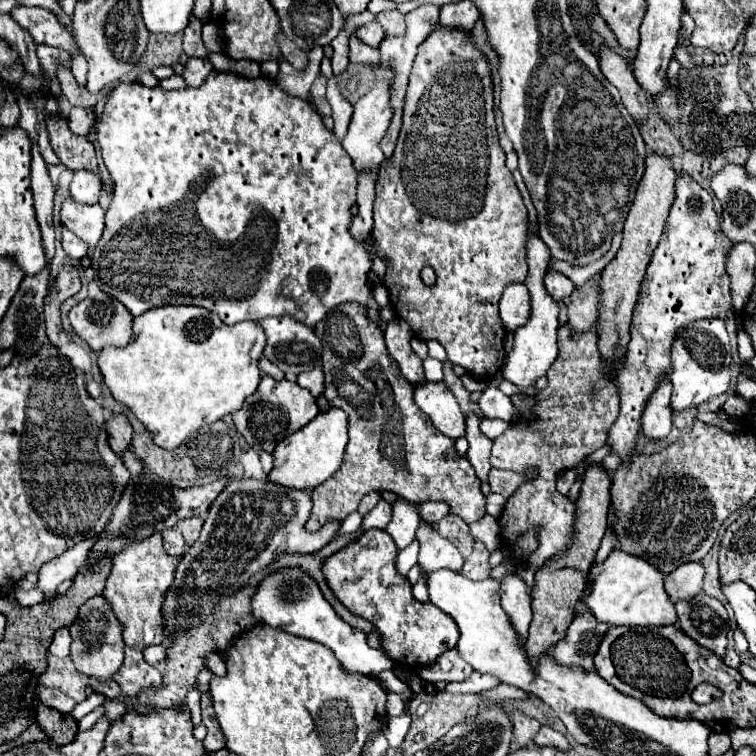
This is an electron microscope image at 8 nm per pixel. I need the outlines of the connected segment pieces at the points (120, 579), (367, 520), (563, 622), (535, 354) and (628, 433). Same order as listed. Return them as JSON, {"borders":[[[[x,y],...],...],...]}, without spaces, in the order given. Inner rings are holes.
{"borders":[[[[155,532],[147,540],[133,542],[129,544],[121,554],[113,558],[113,570],[109,572],[109,578],[105,582],[105,590],[101,596],[105,598],[107,604],[111,604],[113,614],[121,622],[123,628],[123,642],[125,642],[125,660],[119,672],[113,676],[113,680],[119,684],[119,688],[137,698],[143,690],[157,690],[161,688],[161,672],[153,666],[149,666],[143,660],[143,650],[151,644],[161,644],[163,640],[163,618],[161,618],[161,604],[163,596],[169,590],[175,568],[177,568],[177,558],[171,558],[163,550],[161,534]]],[[[379,500],[379,504],[363,518],[361,530],[369,530],[369,528],[385,528],[389,520],[391,520],[391,504],[387,504],[385,500]]],[[[593,464],[591,468],[587,468],[585,476],[583,476],[581,494],[579,494],[579,500],[577,500],[575,542],[563,556],[553,558],[547,566],[543,566],[535,572],[535,586],[531,590],[533,620],[531,620],[531,626],[529,626],[529,636],[525,640],[525,652],[527,652],[527,658],[529,658],[533,668],[537,666],[539,658],[543,654],[549,654],[551,648],[555,646],[555,642],[559,642],[565,636],[565,630],[569,628],[569,624],[575,616],[575,604],[585,590],[589,566],[595,558],[595,552],[599,548],[601,538],[605,536],[607,508],[611,504],[609,488],[611,488],[611,480],[599,468],[599,464]]],[[[529,234],[529,240],[527,240],[527,264],[529,264],[529,274],[527,274],[527,278],[525,278],[525,286],[529,288],[533,310],[531,310],[531,316],[529,316],[527,324],[515,330],[513,350],[505,356],[503,370],[501,370],[501,376],[503,376],[505,380],[513,383],[513,386],[517,386],[517,394],[525,394],[529,388],[533,388],[536,380],[546,375],[547,370],[556,360],[559,353],[557,346],[557,328],[559,328],[557,316],[559,316],[559,304],[545,292],[545,286],[543,286],[543,276],[545,276],[545,272],[547,272],[549,260],[551,260],[551,254],[549,254],[547,246],[541,242],[541,238]],[[517,350],[521,350],[521,356],[523,356],[521,366],[517,366],[517,360],[513,358],[513,354],[519,354]]],[[[679,174],[675,182],[675,202],[669,210],[667,224],[659,246],[655,248],[641,282],[639,300],[631,320],[631,340],[627,352],[617,360],[615,382],[619,388],[619,416],[609,428],[607,446],[611,454],[621,458],[621,464],[629,462],[637,448],[637,436],[641,430],[641,414],[653,390],[663,378],[671,374],[671,346],[677,340],[681,328],[689,322],[705,318],[727,318],[731,306],[731,278],[725,270],[733,242],[721,232],[719,216],[713,210],[713,202],[707,190],[697,182]]]]}

